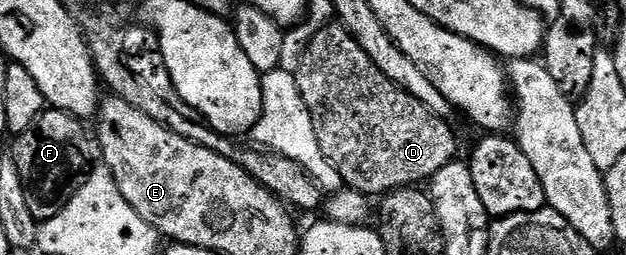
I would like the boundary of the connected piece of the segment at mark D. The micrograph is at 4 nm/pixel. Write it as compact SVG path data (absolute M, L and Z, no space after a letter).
M331 22L310 39L310 45L304 50L302 61L294 73L308 106L312 126L316 130L316 142L324 154L327 165L338 171L341 182L347 188L362 193L367 198L385 197L399 188L421 185L429 181L438 170L448 166L459 155L458 140L443 117L432 114L424 102L412 98L392 78L384 78L380 66L364 54L364 50L352 38L352 34L341 24Z

